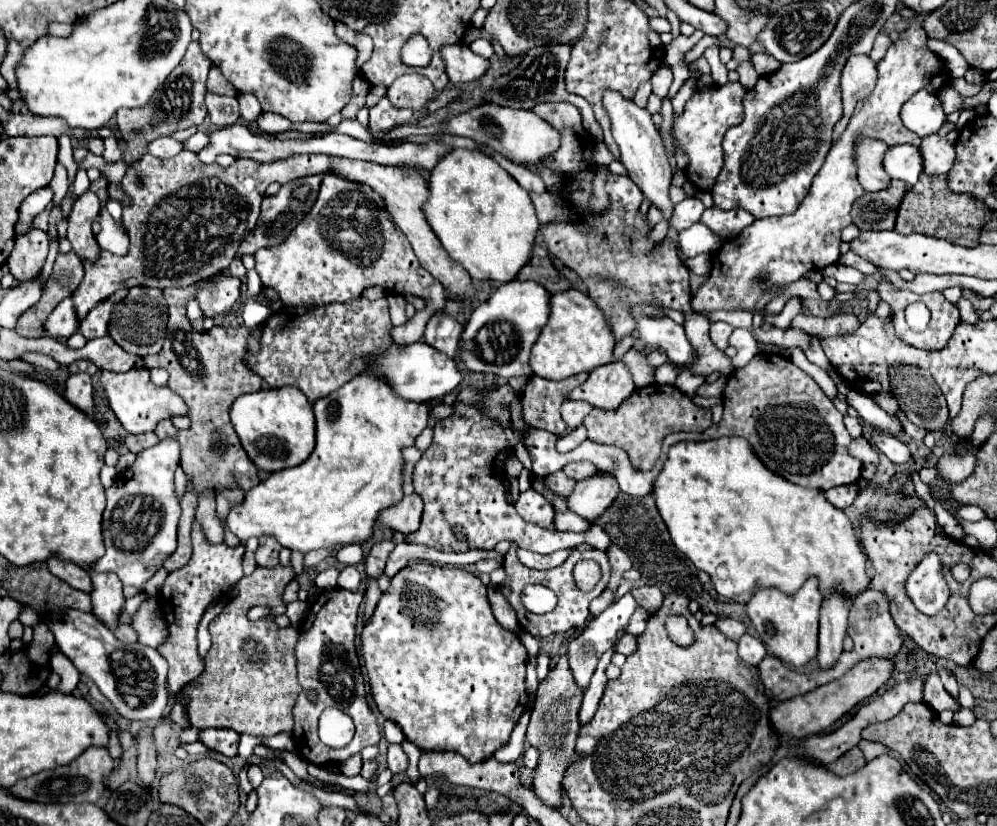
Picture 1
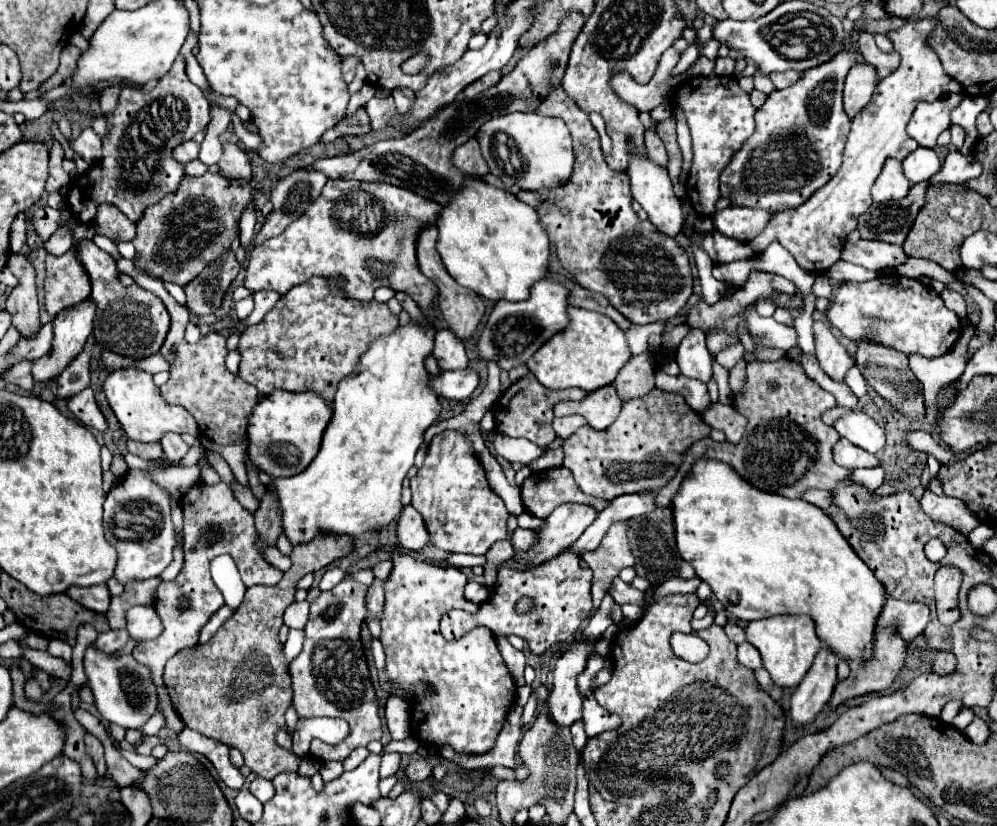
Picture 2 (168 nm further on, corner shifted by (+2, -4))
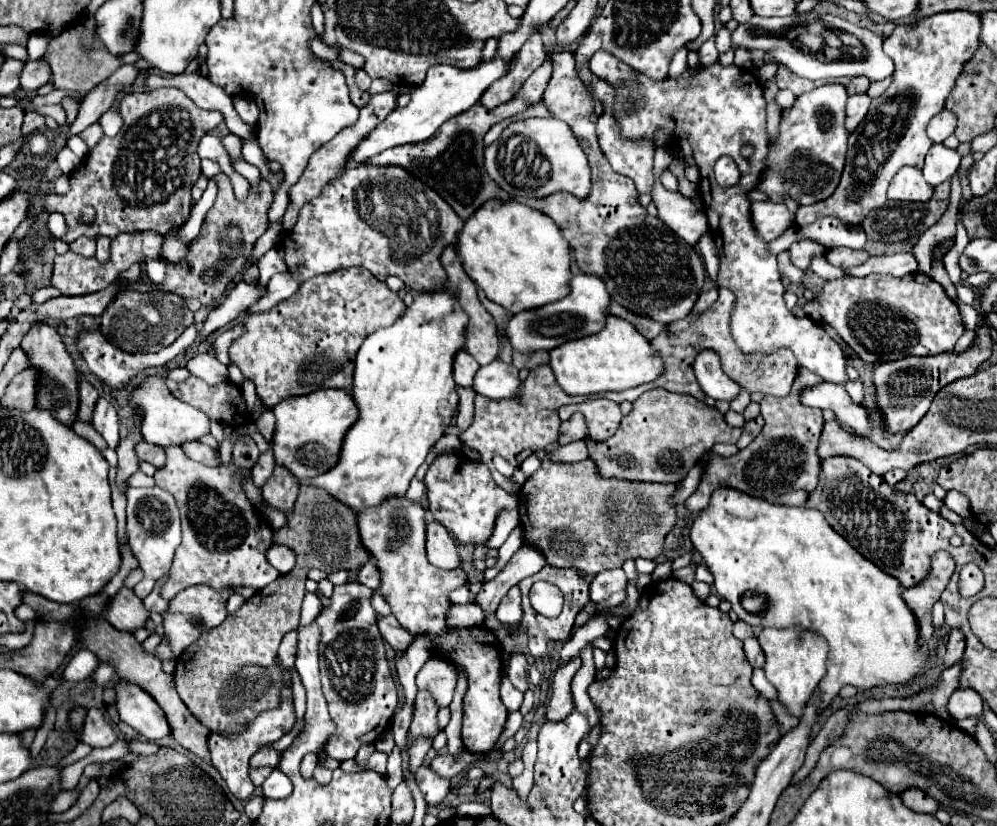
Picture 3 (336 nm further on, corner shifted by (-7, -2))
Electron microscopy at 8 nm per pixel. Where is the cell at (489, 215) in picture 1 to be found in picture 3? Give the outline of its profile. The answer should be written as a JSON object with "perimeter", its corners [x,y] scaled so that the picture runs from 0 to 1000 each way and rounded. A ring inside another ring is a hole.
{"perimeter":[[[503,241],[484,246],[464,272],[456,299],[466,331],[484,350],[488,362],[513,379],[555,367],[571,355],[571,294],[551,260],[535,251]]]}

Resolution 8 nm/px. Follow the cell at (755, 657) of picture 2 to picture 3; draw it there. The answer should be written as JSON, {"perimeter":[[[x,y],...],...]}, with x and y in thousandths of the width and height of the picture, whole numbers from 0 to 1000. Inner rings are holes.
{"perimeter":[[[753,771],[753,774],[747,776],[747,793],[749,793],[751,803],[753,803],[757,810],[759,810],[759,808],[765,808],[765,803],[767,803],[767,791],[765,791],[765,786],[761,783],[761,778],[759,778],[757,771]]]}

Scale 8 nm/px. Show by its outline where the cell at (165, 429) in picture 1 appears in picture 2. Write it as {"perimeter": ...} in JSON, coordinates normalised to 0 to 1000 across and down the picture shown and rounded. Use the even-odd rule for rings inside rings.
{"perimeter":[[[166,524],[166,529],[162,529],[160,536],[164,541],[164,551],[169,553],[169,558],[181,558],[191,544],[179,524]]]}

